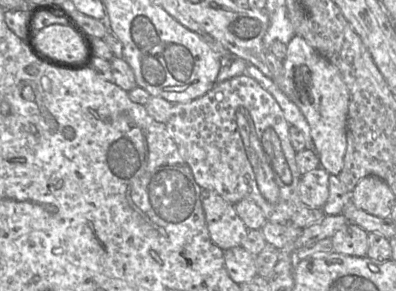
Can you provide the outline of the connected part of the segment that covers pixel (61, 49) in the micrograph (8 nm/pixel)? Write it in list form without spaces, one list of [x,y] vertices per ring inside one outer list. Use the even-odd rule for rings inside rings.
[[[52,24],[37,31],[31,27],[29,43],[42,59],[57,68],[63,68],[65,62],[80,61],[85,56],[82,39],[68,24]]]

